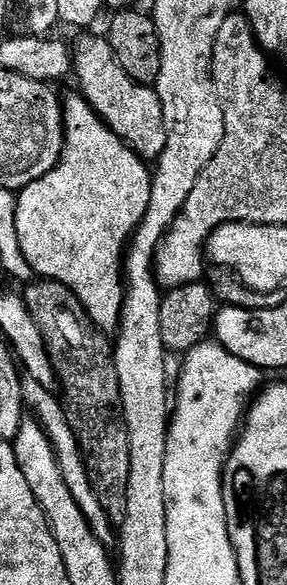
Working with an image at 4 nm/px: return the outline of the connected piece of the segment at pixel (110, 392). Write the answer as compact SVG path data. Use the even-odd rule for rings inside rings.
M39 278L31 282L24 292L26 306L32 309L35 323L46 342L50 360L60 380L60 391L64 396L66 416L72 425L72 433L82 450L86 460L86 471L94 482L94 492L98 495L100 505L111 523L121 525L124 513L128 509L128 469L130 454L128 453L128 425L124 421L124 409L120 397L120 381L116 373L116 361L111 340L93 323L90 314L82 308L82 302L63 283L54 279Z

